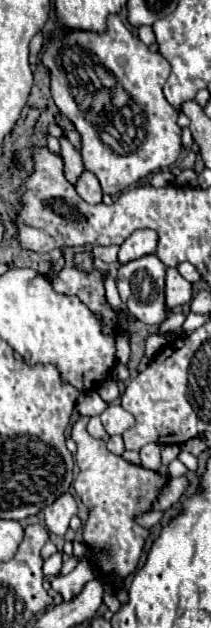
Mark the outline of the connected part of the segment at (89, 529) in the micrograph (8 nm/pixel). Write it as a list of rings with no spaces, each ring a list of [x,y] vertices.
[[[80,416],[72,426],[72,440],[78,446],[76,462],[80,466],[80,474],[74,480],[74,490],[80,496],[82,504],[90,508],[90,516],[84,524],[84,542],[96,552],[92,564],[102,570],[102,576],[106,580],[110,580],[114,586],[120,586],[120,580],[124,580],[136,568],[142,546],[148,538],[148,530],[140,528],[132,520],[132,516],[144,514],[150,508],[150,504],[166,484],[166,476],[130,464],[122,456],[108,452],[106,442],[96,440],[88,434],[88,420],[88,416]]]

